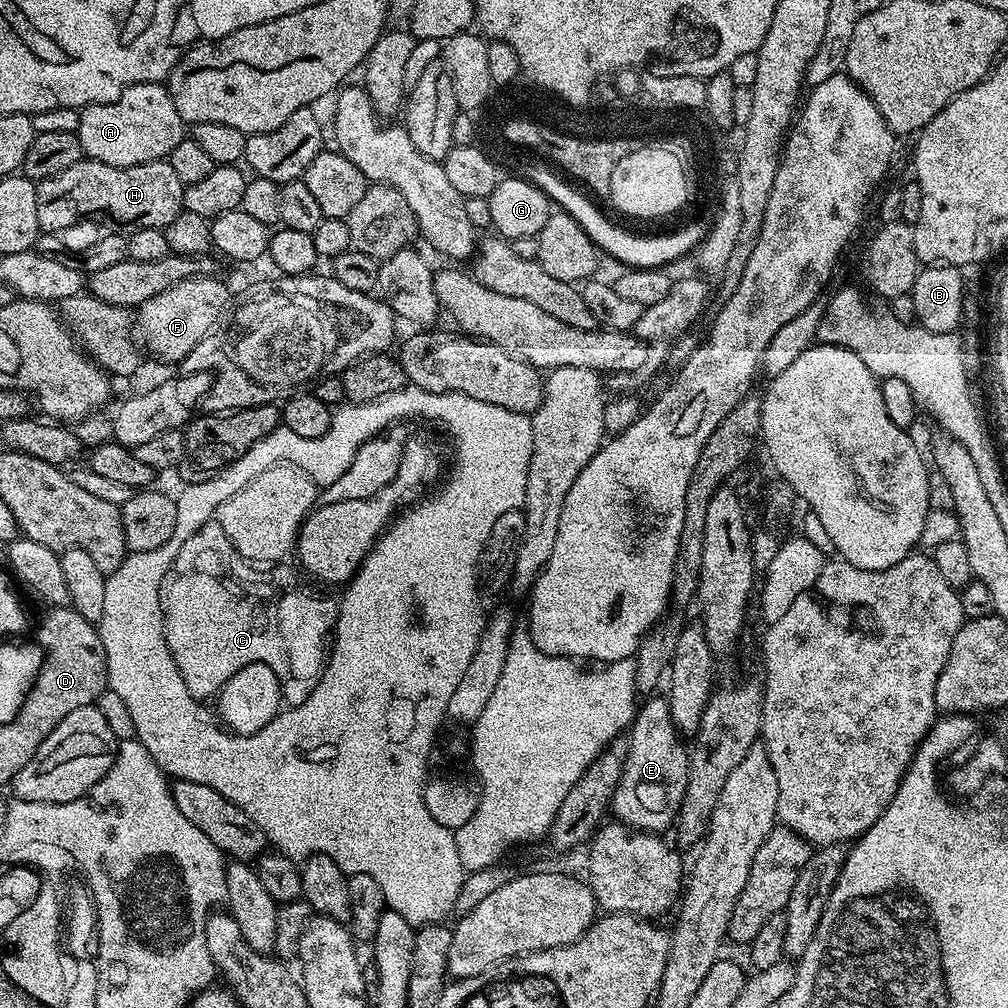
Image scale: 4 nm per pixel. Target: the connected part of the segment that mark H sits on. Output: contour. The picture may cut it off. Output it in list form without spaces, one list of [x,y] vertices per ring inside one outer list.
[[[167,159],[146,162],[138,166],[106,166],[106,162],[80,160],[70,170],[62,170],[62,174],[54,174],[54,178],[46,178],[36,185],[38,194],[38,226],[44,234],[64,234],[67,228],[75,226],[79,220],[84,220],[87,216],[97,216],[100,220],[113,220],[113,225],[124,226],[128,224],[129,229],[134,228],[162,228],[174,222],[178,214],[185,211],[183,184],[174,174],[174,166],[170,166]]]

